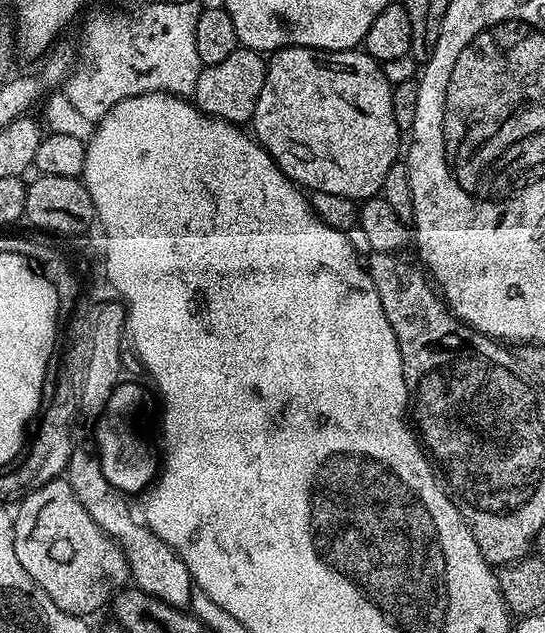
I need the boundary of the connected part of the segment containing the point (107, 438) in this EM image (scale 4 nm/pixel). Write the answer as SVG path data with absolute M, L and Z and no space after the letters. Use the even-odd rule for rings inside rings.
M127 379L120 380L94 422L97 443L95 449L99 456L101 471L105 479L124 495L139 493L143 489L145 491L154 482L159 471L158 460L153 459L148 447L135 433L133 425L135 411L140 407L144 397L145 391L139 384Z

